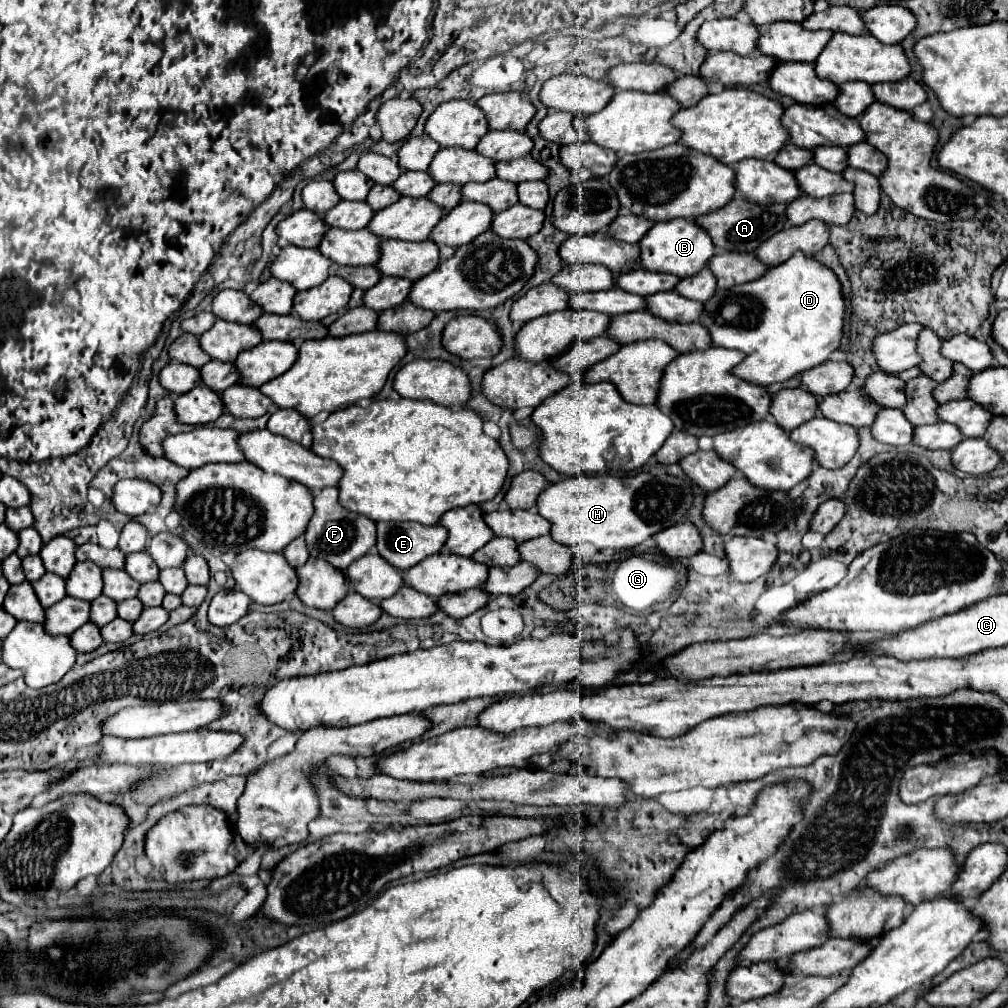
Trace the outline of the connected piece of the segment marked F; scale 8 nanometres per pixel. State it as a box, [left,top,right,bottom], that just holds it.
[306,487,376,569]

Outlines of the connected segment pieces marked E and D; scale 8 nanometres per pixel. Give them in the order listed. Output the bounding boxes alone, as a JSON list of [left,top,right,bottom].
[[378,523,448,571],[704,253,846,387]]

